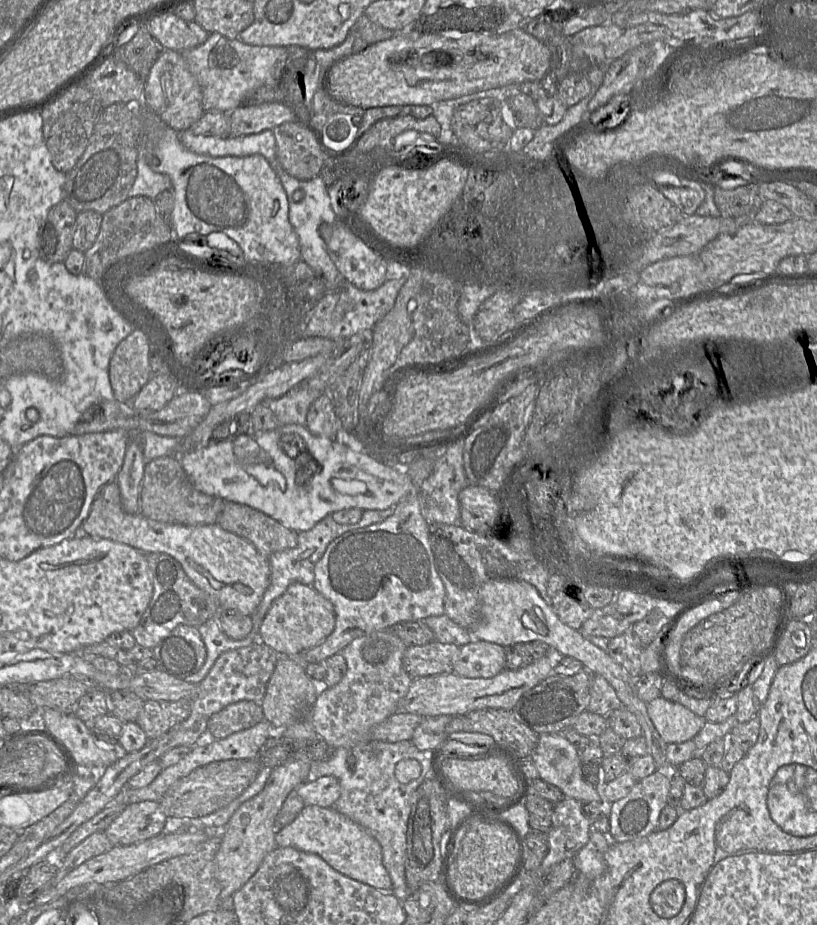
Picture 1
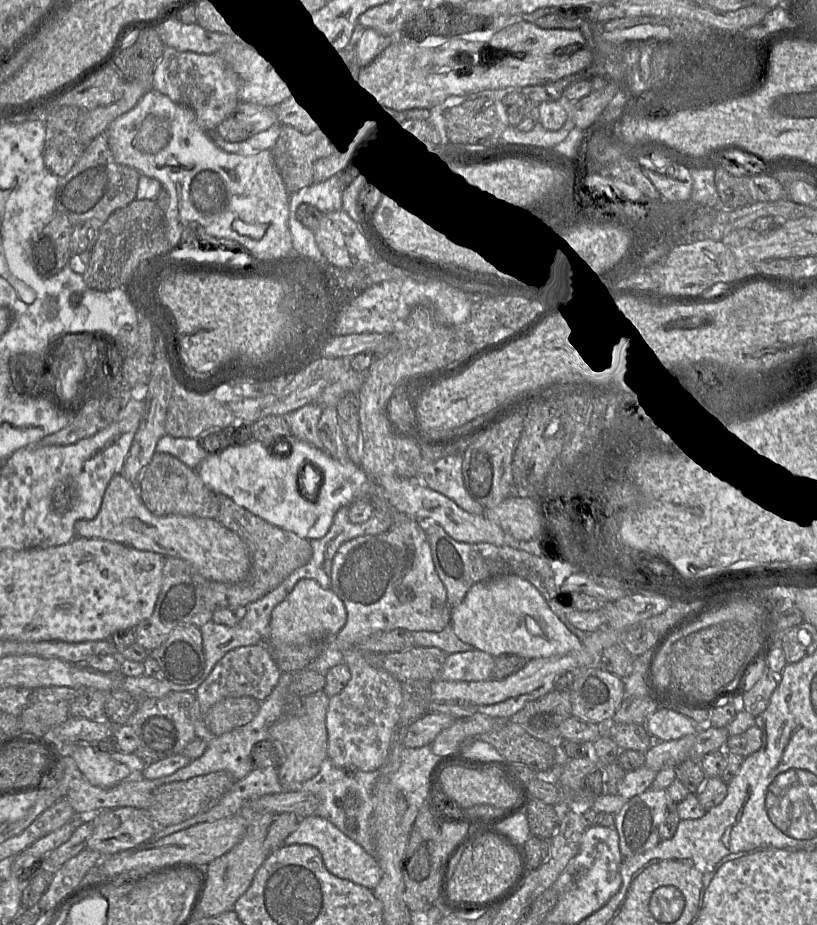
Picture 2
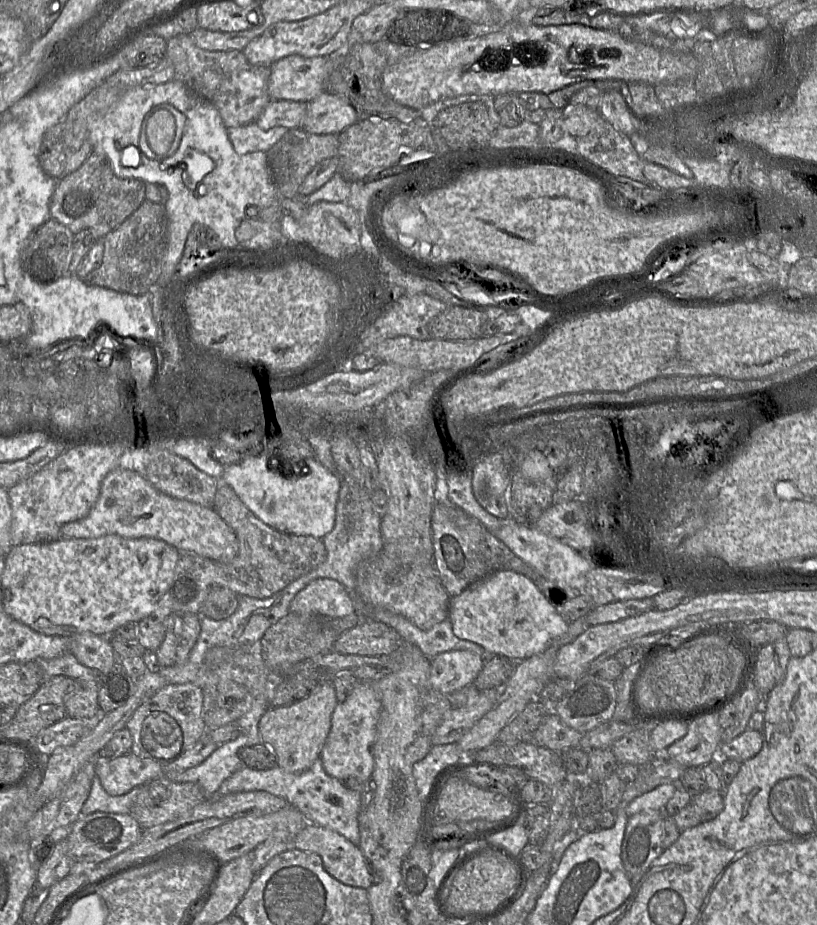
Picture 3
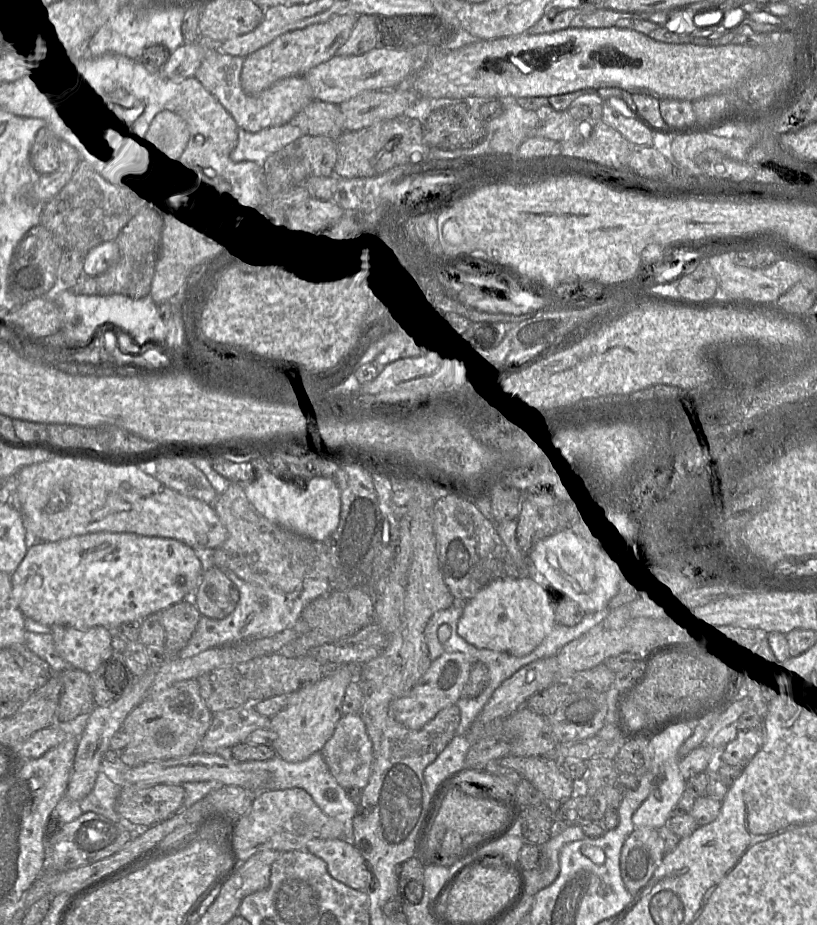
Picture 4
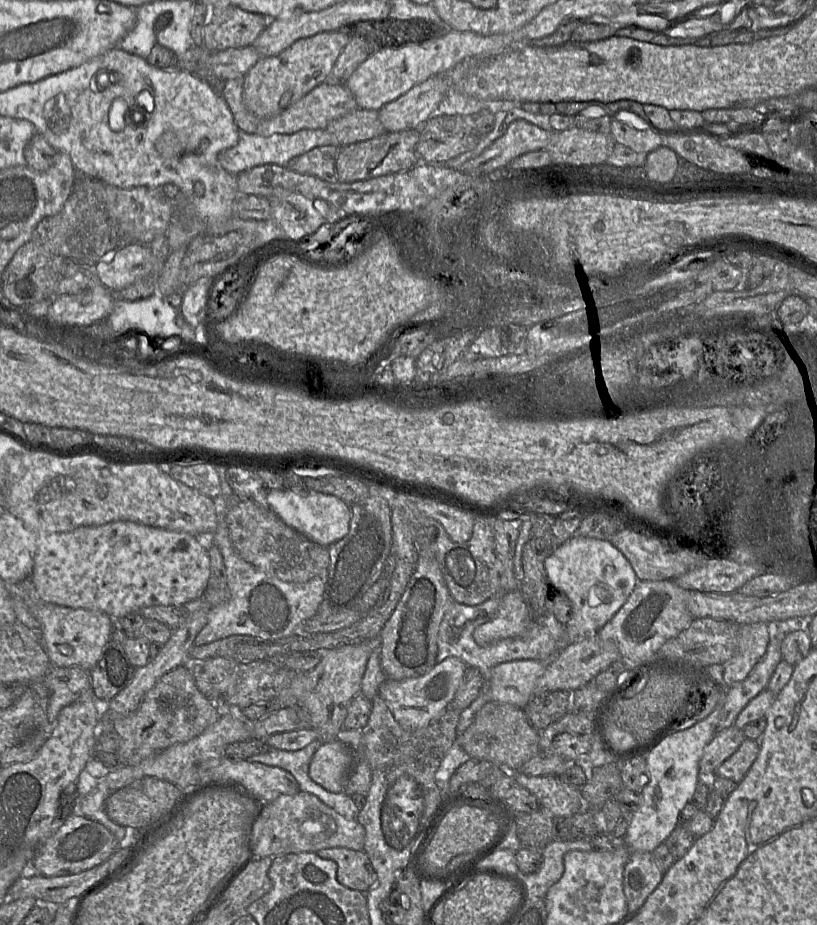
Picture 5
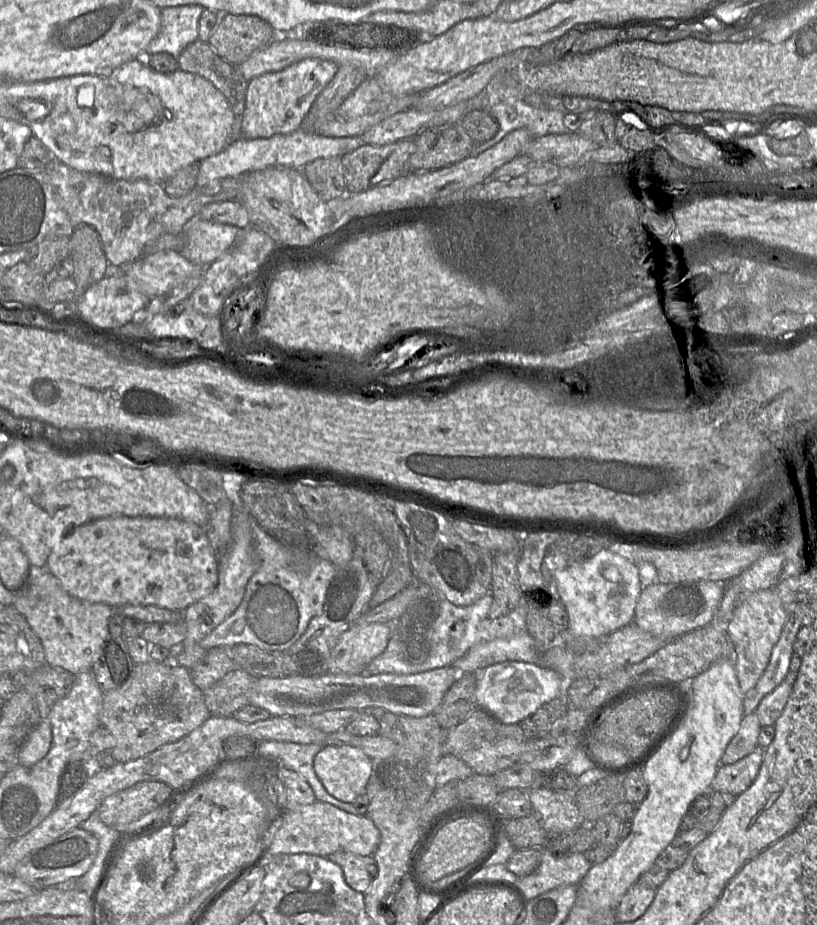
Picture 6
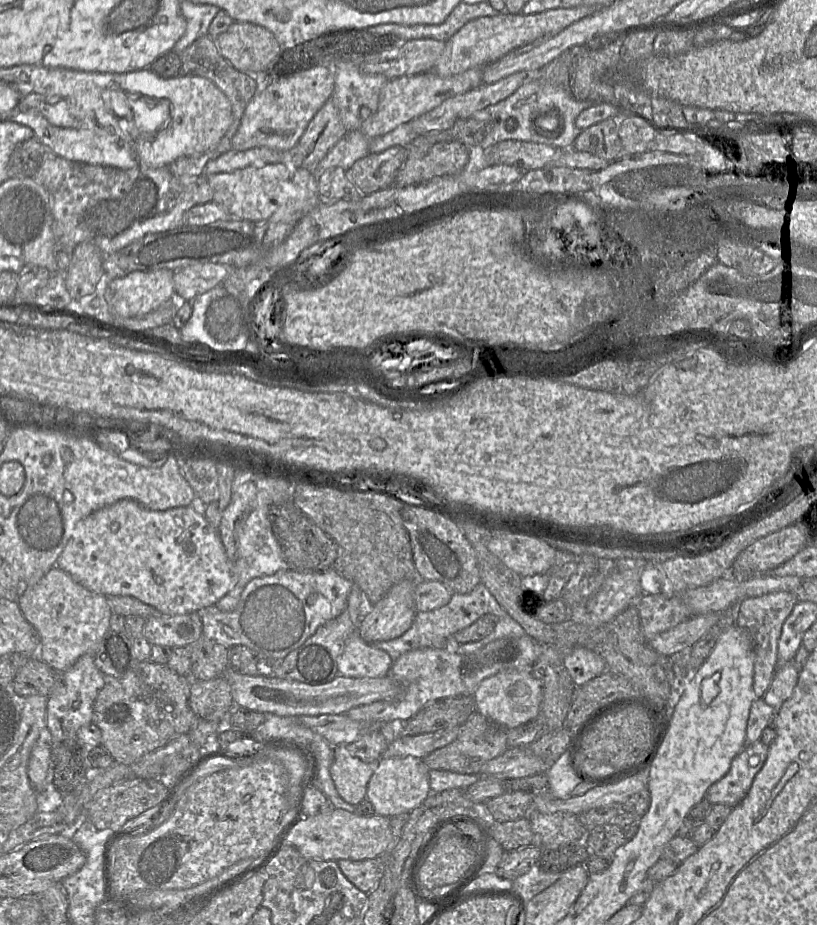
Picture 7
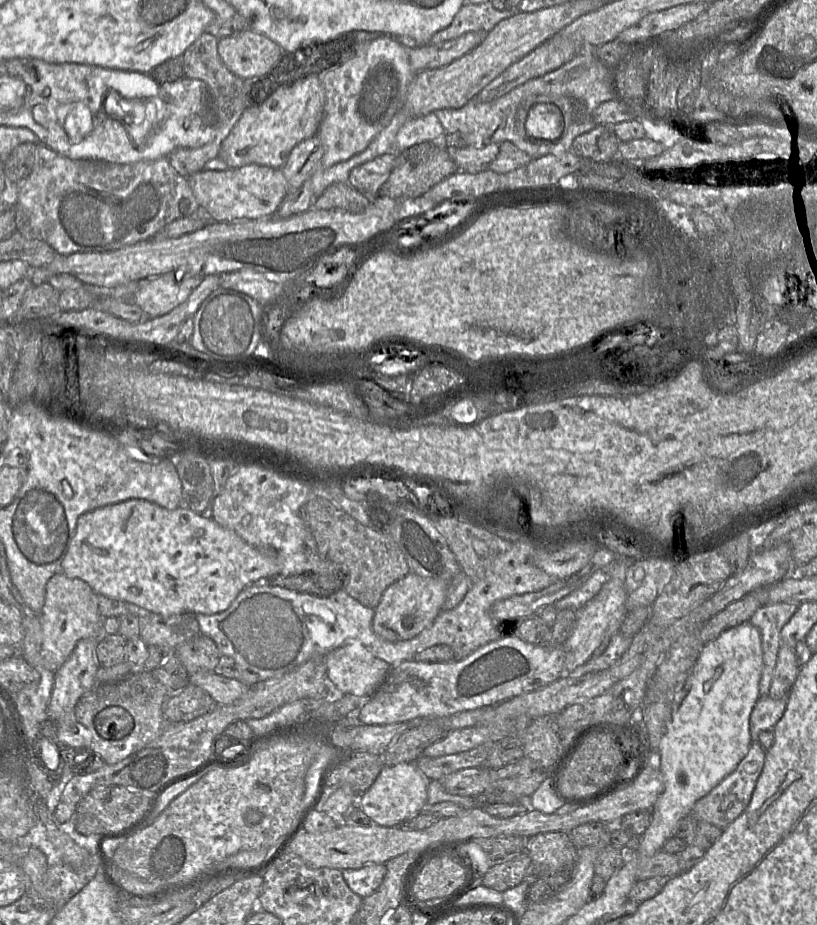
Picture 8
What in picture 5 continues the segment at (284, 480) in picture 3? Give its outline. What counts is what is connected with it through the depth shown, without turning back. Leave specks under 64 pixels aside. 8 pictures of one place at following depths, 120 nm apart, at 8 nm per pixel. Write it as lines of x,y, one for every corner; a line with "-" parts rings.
274,489
267,494
267,502
268,507
283,523
321,546
330,546
345,537
349,531
350,506
333,495
313,490

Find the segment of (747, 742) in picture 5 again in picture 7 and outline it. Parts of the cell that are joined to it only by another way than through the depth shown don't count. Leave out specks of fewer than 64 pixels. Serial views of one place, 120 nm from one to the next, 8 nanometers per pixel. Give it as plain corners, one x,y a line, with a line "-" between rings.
761,741
745,746
732,760
728,772
708,788
704,799
711,805
723,804
732,808
739,804
751,788
756,775
762,769
767,758
768,750
769,746

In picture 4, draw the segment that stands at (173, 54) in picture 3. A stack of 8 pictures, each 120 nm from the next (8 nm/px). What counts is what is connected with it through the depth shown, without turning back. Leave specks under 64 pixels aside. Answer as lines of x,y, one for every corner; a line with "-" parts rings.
208,48
207,55
194,77
208,90
235,120
237,126
256,133
268,127
288,124
313,98
313,91
303,76
281,79
257,95
247,94
241,85
244,58
225,54
216,48

